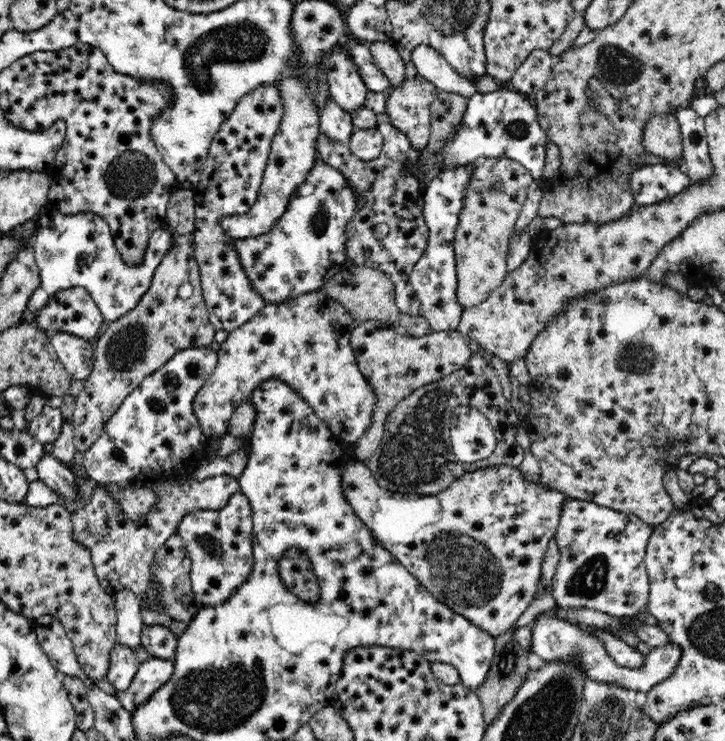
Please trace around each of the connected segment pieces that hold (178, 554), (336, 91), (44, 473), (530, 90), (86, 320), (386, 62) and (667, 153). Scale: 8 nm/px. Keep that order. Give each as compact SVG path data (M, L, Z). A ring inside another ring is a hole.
M178 533L169 536L164 544L158 548L158 552L154 556L154 562L152 562L152 569L154 569L154 577L158 581L161 600L163 600L166 610L162 610L162 614L159 614L159 612L145 612L144 610L142 611L142 622L146 625L166 625L174 634L180 636L188 628L188 624L190 624L194 615L198 614L204 606L195 598L192 590L190 555L185 540Z
M339 44L332 49L327 77L331 98L340 108L352 113L365 106L369 90Z
M46 448L44 458L40 458L35 469L38 471L39 479L46 485L50 485L68 499L73 497L74 474L54 454L51 454L50 448Z
M536 47L530 51L510 79L513 90L531 97L546 84L553 66L558 61L557 55L553 55L548 49Z
M74 287L56 292L38 312L36 324L49 335L68 332L94 341L103 322L102 311L86 288Z
M377 40L367 44L376 66L386 75L390 88L400 88L406 82L406 61L392 40Z
M675 114L654 117L644 128L644 147L661 158L661 164L672 165L683 160L682 131Z

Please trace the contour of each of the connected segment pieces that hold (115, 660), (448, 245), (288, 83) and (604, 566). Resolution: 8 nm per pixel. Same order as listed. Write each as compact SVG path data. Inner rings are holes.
M114 644L110 656L112 664L110 664L107 680L116 690L126 692L132 686L132 680L141 662L136 659L134 650L121 646L121 644Z
M474 162L454 170L442 170L425 186L422 212L429 228L429 238L422 258L414 265L414 270L409 276L409 283L421 302L424 319L430 323L433 332L457 329L461 322L463 310L457 303L458 283L453 240L464 196L463 188L477 164L478 162Z
M299 76L278 82L276 89L280 91L284 99L285 114L278 128L278 134L274 136L274 142L272 142L272 150L268 156L268 164L264 170L258 198L254 206L250 208L250 212L246 212L244 216L228 216L220 222L224 232L232 239L264 236L266 232L270 232L278 224L278 220L284 216L294 192L306 182L310 170L314 168L318 159L319 113L307 89L314 83L314 80L307 82L305 78L299 78Z
M568 500L555 536L560 560L556 576L552 580L551 591L557 607L564 610L588 609L612 617L635 619L648 604L649 578L643 558L653 530L654 528L636 515L617 511L589 500Z

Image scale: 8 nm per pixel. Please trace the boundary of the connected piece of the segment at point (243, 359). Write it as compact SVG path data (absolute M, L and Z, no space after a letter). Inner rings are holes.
M322 288L288 300L267 303L247 324L229 333L228 339L217 352L216 369L206 385L197 393L194 411L204 434L210 438L225 435L234 410L248 403L262 382L277 379L298 392L298 395L314 408L316 415L330 425L330 429L341 442L354 444L360 440L374 422L378 396L374 386L360 371L358 360L351 348L351 335L358 324L354 313L350 313L342 303L327 296Z

